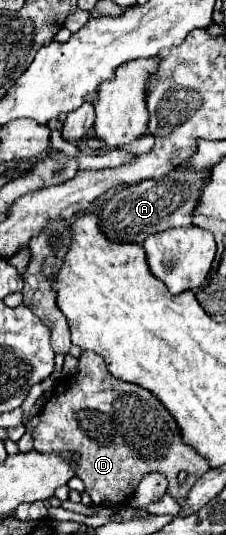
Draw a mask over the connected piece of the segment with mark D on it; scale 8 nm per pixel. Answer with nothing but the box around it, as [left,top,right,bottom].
[33,351,209,509]

